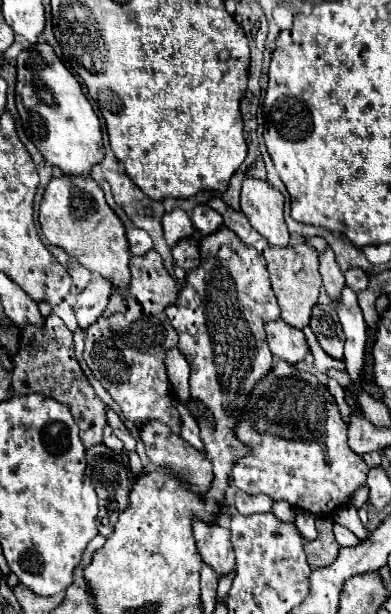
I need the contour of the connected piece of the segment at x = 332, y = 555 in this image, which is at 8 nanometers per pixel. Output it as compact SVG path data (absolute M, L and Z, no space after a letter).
M316 517L318 539L304 543L304 551L306 551L306 557L308 557L310 569L328 567L336 561L340 545L334 539L332 525L334 525L334 521L330 517Z

